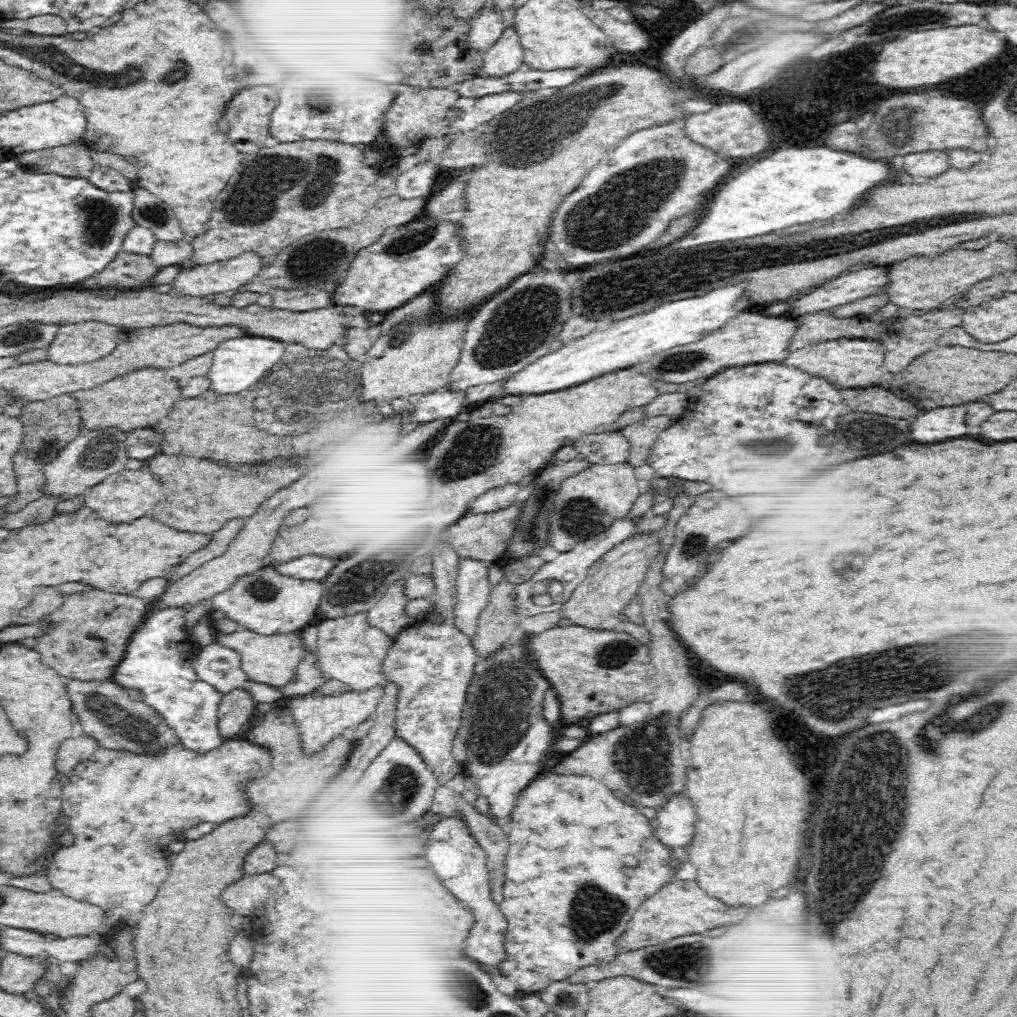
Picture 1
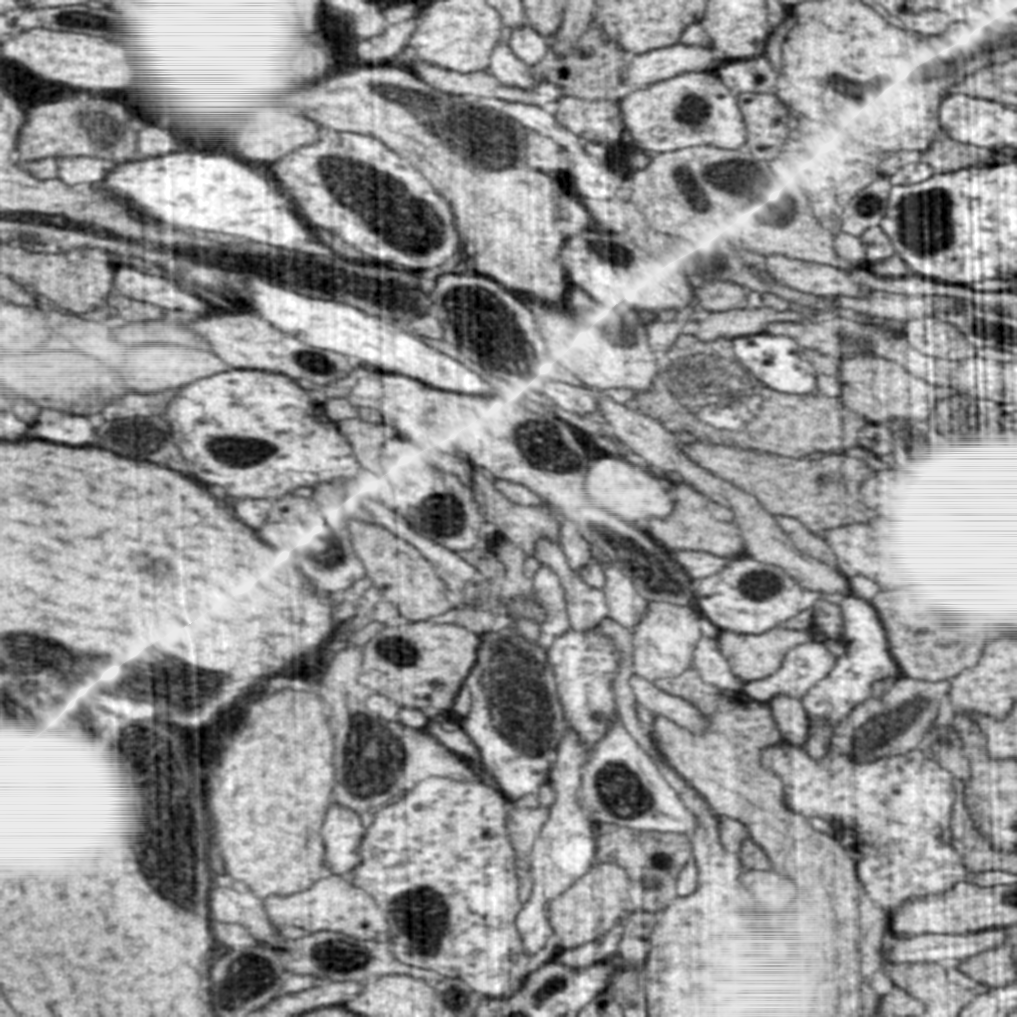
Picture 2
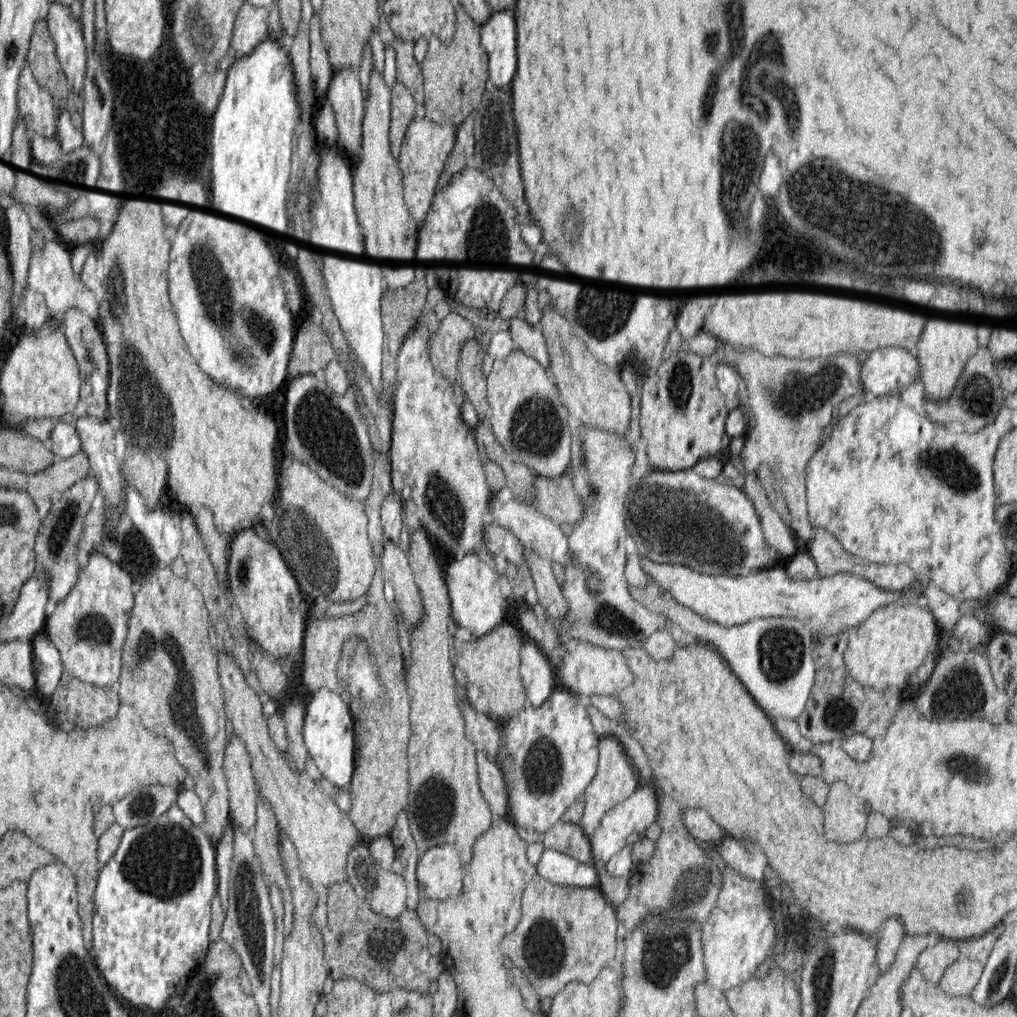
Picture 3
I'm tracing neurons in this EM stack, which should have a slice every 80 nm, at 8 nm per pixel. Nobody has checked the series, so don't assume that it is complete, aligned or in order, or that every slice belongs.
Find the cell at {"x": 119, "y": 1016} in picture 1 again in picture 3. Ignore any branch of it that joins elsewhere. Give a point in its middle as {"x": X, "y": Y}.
{"x": 933, "y": 963}

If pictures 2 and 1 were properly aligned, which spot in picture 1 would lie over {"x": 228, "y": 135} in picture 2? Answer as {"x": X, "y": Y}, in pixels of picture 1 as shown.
{"x": 783, "y": 131}

